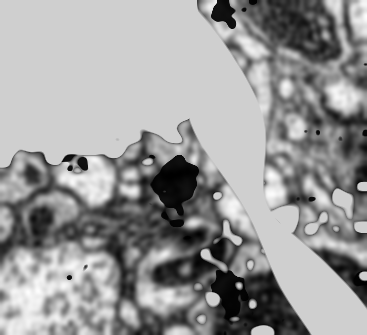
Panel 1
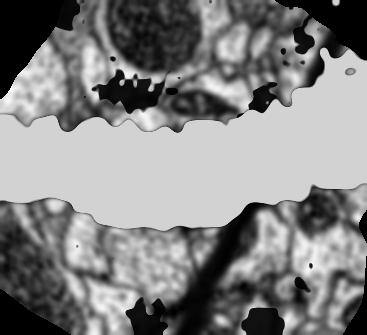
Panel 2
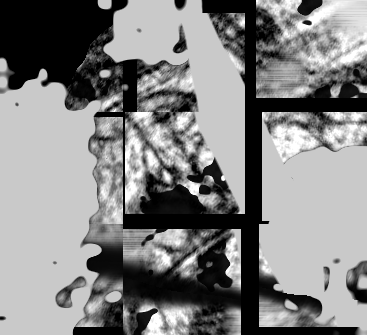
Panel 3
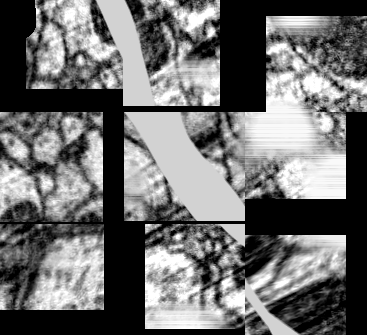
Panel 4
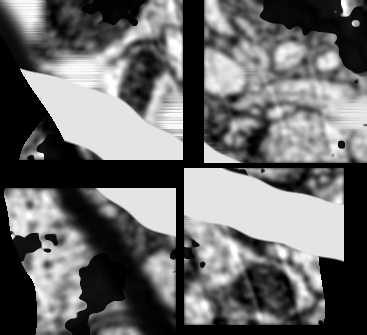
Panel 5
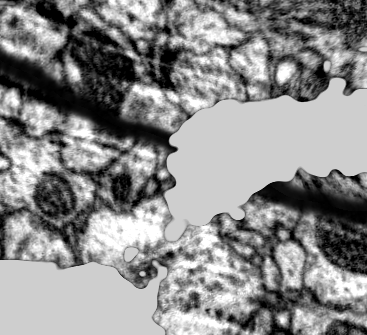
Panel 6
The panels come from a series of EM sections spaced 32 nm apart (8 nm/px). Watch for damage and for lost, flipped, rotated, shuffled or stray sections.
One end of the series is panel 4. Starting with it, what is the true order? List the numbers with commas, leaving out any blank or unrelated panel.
4, 1, 5, 6, 2, 3

